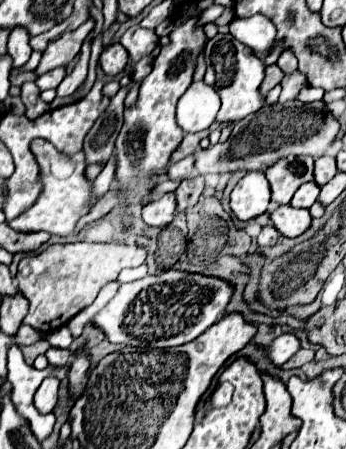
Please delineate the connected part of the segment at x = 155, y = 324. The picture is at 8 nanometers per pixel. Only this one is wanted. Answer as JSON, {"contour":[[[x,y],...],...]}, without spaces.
{"contour":[[[169,269],[121,285],[117,295],[89,323],[101,329],[109,343],[131,347],[151,345],[151,349],[179,347],[197,339],[221,319],[231,293],[233,287],[221,279]]]}

